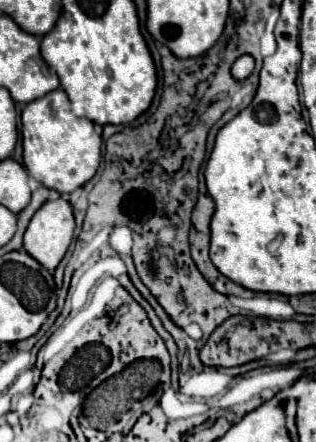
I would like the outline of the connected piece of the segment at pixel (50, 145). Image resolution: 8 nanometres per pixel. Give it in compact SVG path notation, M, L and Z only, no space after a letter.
M59 87L41 99L25 105L21 113L23 165L31 177L59 193L71 193L85 185L97 171L101 161L101 135L89 119L81 119L71 111L67 93Z

